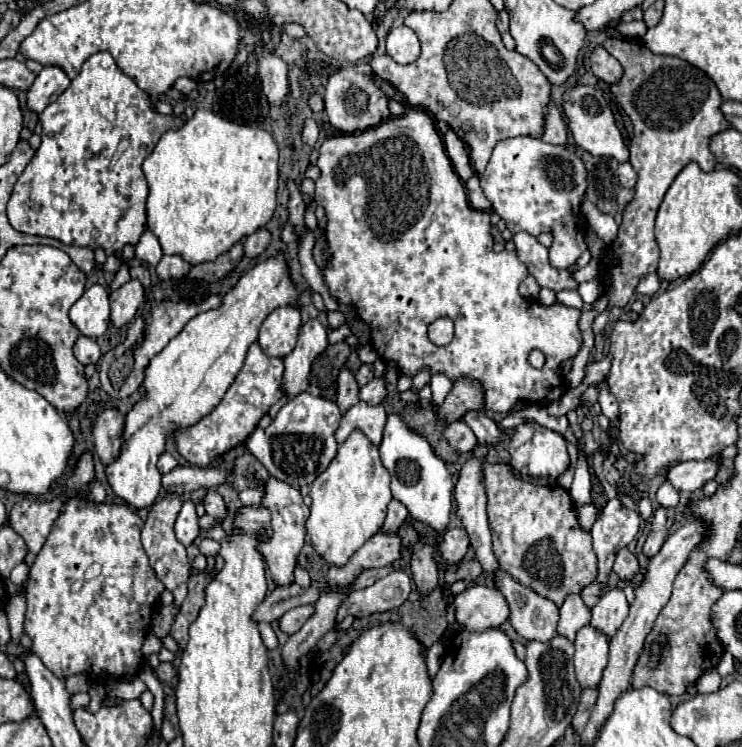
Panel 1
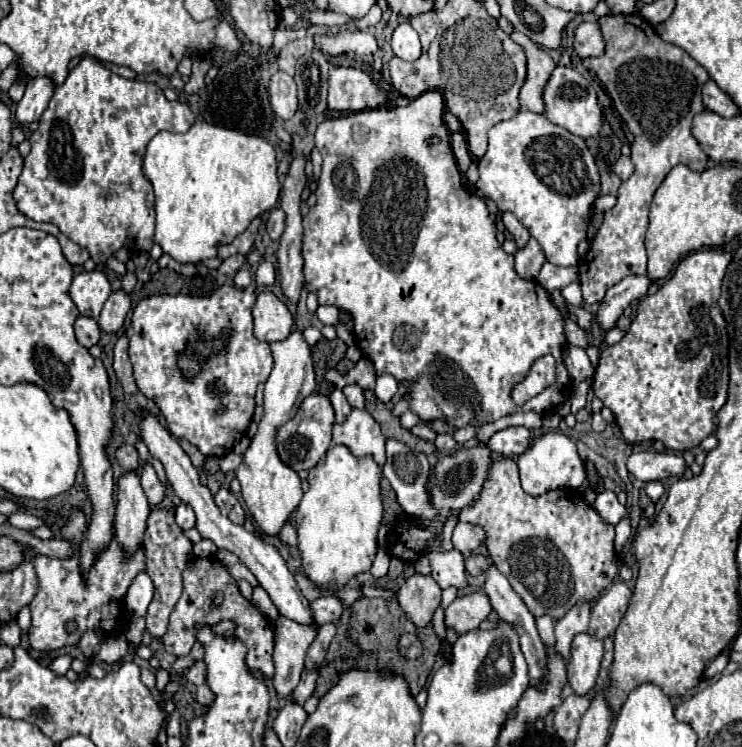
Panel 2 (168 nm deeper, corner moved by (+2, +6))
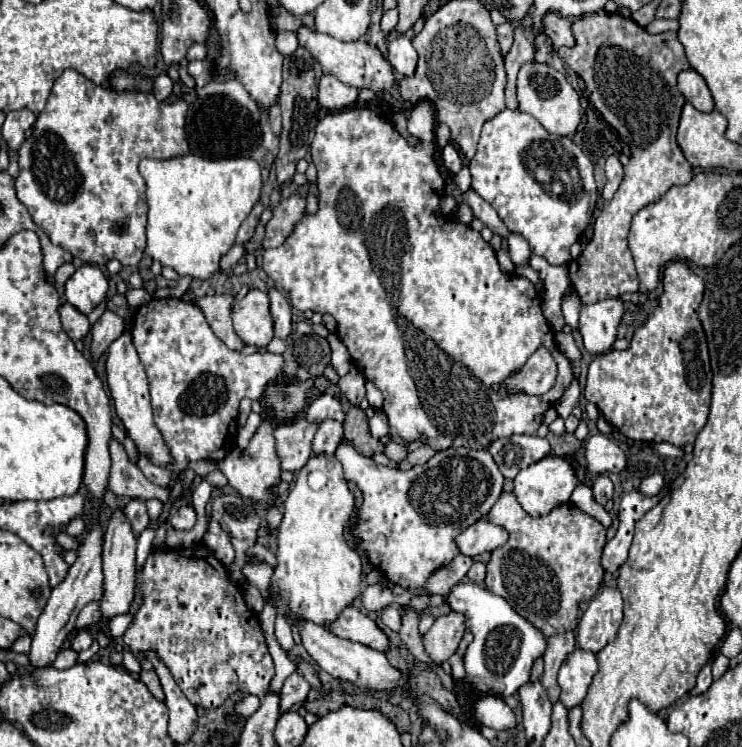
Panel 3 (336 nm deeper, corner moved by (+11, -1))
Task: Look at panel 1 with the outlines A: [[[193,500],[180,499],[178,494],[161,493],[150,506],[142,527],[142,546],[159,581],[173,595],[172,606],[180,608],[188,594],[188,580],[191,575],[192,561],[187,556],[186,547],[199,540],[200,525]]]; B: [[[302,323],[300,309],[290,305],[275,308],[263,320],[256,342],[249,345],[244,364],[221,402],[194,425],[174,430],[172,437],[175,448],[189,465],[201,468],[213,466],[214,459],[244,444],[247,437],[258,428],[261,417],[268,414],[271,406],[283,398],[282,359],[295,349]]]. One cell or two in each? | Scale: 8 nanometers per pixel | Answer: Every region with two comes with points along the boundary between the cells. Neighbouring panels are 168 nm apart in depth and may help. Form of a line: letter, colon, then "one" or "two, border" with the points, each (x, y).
A: two, border (182, 501), (174, 521), (173, 531), (175, 536), (186, 546)
B: two, border (256, 340), (258, 346), (265, 353), (281, 359)

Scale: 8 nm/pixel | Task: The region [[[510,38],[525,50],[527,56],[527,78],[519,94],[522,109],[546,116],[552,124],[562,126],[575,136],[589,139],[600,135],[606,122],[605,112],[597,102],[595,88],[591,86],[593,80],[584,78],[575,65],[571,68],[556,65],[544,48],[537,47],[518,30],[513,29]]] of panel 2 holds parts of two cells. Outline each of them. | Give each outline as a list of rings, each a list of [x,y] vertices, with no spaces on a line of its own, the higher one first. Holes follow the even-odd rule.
[[[513,29],[511,40],[525,50],[527,56],[527,78],[521,87],[519,100],[522,109],[537,115],[545,114],[544,91],[549,83],[556,63],[544,48],[537,47],[525,34]]]
[[[556,65],[551,78],[549,78],[549,83],[545,85],[544,100],[546,110],[544,116],[552,124],[562,126],[575,136],[589,139],[600,135],[606,122],[604,119],[605,112],[604,107],[601,109],[599,102],[597,102],[597,94],[595,94],[595,88],[591,86],[592,82],[593,80],[584,78],[575,65],[571,68]]]

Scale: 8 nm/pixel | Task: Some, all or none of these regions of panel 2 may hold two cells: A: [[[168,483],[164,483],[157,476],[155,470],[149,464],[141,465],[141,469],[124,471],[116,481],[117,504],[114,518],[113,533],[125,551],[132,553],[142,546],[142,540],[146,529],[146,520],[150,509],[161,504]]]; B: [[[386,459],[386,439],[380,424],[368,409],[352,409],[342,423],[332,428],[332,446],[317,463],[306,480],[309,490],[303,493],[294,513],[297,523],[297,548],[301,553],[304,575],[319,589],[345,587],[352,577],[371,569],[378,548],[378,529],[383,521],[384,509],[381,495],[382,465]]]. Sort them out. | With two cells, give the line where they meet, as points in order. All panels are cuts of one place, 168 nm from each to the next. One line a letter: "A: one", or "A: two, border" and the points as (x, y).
A: two, border (140, 469), (140, 485), (150, 508)
B: two, border (332, 444), (340, 443), (356, 455), (368, 453), (381, 466)

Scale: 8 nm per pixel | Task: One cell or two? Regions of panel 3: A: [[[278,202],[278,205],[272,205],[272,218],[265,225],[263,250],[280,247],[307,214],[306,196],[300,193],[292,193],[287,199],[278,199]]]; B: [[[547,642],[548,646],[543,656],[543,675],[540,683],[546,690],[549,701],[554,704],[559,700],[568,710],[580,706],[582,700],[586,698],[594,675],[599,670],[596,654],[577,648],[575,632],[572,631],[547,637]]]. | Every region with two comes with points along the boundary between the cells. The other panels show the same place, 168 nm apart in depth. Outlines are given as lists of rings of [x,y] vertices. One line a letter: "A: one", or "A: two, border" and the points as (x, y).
A: one
B: two, border (576, 647), (561, 663), (557, 672), (556, 679), (560, 687), (559, 699)

